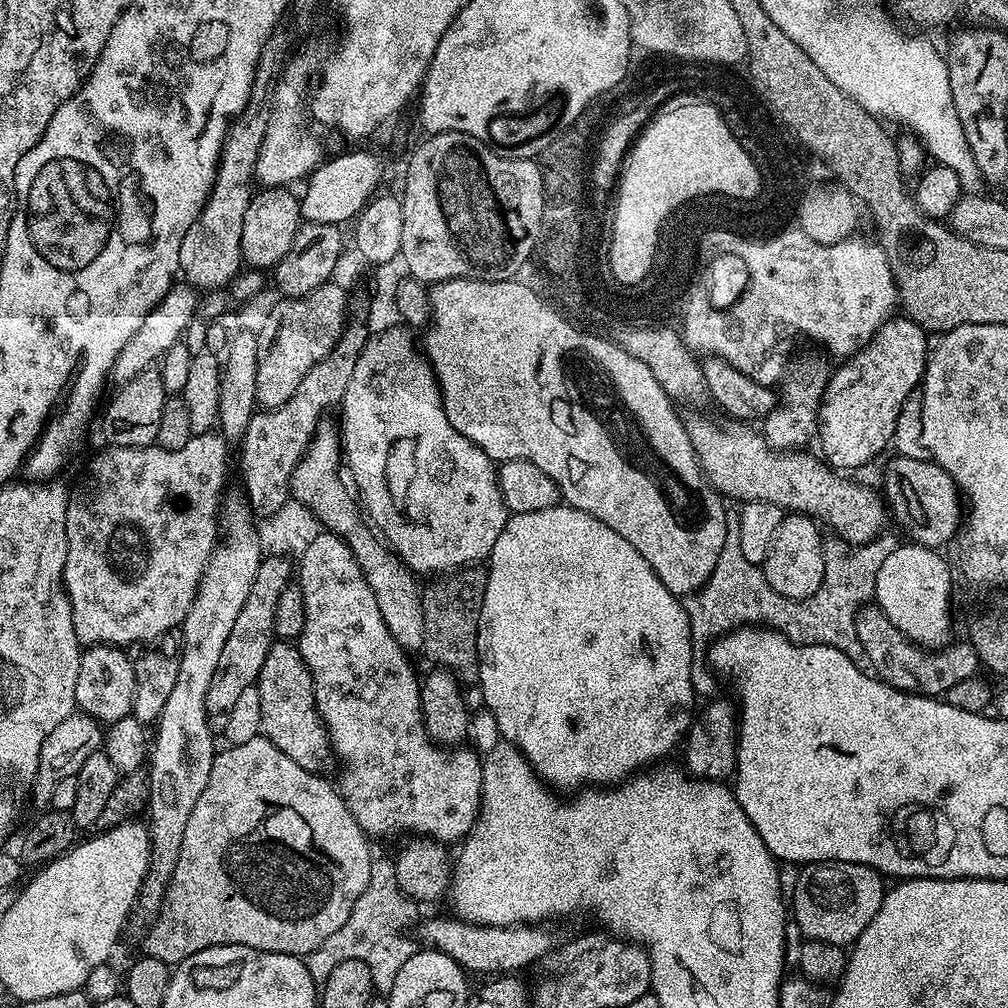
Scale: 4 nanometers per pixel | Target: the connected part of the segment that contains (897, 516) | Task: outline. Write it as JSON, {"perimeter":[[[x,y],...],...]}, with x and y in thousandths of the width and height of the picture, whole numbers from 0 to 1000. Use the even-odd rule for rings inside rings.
{"perimeter":[[[890,450],[885,454],[875,464],[875,491],[883,505],[884,515],[893,519],[904,539],[936,545],[936,540],[949,531],[954,520],[954,492],[946,474],[942,474],[942,470],[938,470],[938,466],[924,454],[912,456]]]}

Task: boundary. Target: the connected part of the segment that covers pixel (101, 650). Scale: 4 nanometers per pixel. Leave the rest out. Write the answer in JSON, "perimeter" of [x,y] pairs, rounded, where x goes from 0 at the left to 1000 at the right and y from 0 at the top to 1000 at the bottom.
{"perimeter":[[[93,639],[84,642],[79,648],[79,660],[77,661],[77,681],[73,681],[75,689],[75,702],[85,710],[91,710],[98,714],[100,719],[106,720],[125,712],[131,705],[131,693],[137,678],[136,660],[131,660],[131,655],[126,651],[122,642],[114,639]]]}

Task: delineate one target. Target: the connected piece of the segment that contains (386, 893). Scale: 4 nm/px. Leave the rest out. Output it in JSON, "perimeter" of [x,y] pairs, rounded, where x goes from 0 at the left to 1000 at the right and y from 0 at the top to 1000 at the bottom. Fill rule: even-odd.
{"perimeter":[[[371,859],[368,863],[368,875],[356,888],[342,918],[334,926],[327,927],[319,935],[319,938],[301,951],[310,972],[319,976],[336,955],[359,953],[367,958],[370,983],[379,988],[385,987],[390,982],[391,973],[395,963],[399,962],[400,955],[413,943],[413,938],[399,928],[401,921],[410,917],[415,907],[413,901],[414,896],[406,892],[395,879],[392,862],[387,859]]]}

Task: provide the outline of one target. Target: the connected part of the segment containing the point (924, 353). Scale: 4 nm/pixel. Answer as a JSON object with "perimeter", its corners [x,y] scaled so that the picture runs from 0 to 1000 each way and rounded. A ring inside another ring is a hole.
{"perimeter":[[[886,315],[870,327],[869,334],[862,341],[853,346],[848,353],[838,356],[834,360],[837,362],[822,372],[817,398],[813,400],[812,441],[813,440],[813,447],[816,455],[824,463],[830,466],[849,465],[857,459],[868,457],[872,448],[884,441],[892,408],[902,393],[914,384],[922,352],[921,333],[917,326],[912,325],[906,317]]]}

